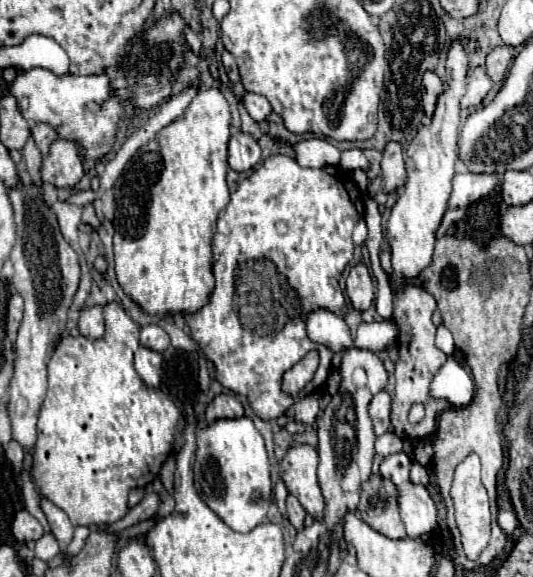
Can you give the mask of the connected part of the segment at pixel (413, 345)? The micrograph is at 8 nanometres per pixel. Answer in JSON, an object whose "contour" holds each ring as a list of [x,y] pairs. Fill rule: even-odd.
{"contour":[[[406,286],[402,292],[394,296],[394,320],[400,328],[398,332],[398,362],[394,370],[396,378],[396,392],[392,400],[392,430],[400,438],[426,438],[436,430],[436,418],[440,412],[448,410],[450,404],[446,400],[436,400],[430,396],[430,382],[436,376],[436,372],[444,366],[448,356],[436,348],[434,338],[436,338],[436,326],[432,322],[432,312],[436,310],[436,300],[432,294],[428,294],[422,288],[416,286]],[[410,336],[410,342],[408,342]],[[414,404],[424,404],[426,416],[418,424],[408,422],[408,412]]]}

